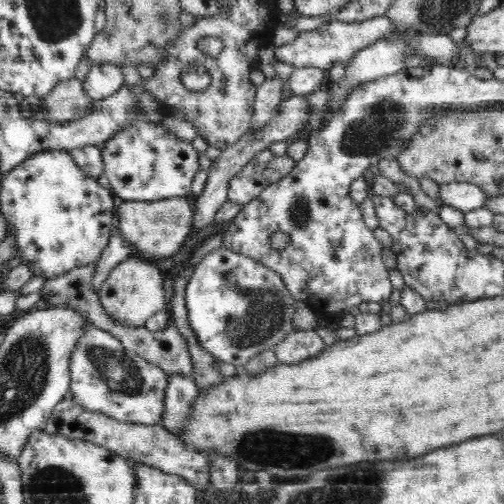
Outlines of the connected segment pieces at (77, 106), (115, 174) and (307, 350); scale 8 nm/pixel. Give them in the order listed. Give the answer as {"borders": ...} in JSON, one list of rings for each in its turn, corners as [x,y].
{"borders":[[[[76,77],[58,83],[42,99],[38,109],[27,108],[26,114],[30,119],[50,124],[64,124],[85,118],[90,114],[94,101],[84,91],[84,83]]],[[[139,108],[137,120],[102,144],[100,150],[111,190],[124,201],[152,202],[186,197],[192,193],[191,184],[200,168],[198,151],[192,147],[192,142],[176,138],[164,128],[164,122],[147,122],[142,108]]],[[[315,329],[294,330],[290,332],[273,353],[273,358],[277,358],[279,364],[298,364],[302,360],[318,356],[327,346],[318,336]]]]}

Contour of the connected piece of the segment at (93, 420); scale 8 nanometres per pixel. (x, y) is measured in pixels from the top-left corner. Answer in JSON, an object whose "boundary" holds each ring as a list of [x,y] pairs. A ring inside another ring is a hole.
{"boundary":[[[66,396],[52,410],[46,428],[50,434],[59,434],[69,439],[85,440],[103,446],[116,453],[122,459],[138,461],[147,466],[186,478],[196,490],[204,490],[210,486],[210,456],[194,447],[184,445],[172,432],[162,425],[146,426],[120,422],[104,413],[88,410],[76,403],[72,396]]]}

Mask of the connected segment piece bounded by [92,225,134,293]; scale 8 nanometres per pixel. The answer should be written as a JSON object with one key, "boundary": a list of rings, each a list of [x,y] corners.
{"boundary":[[[116,225],[108,239],[108,246],[106,246],[104,252],[100,255],[101,258],[96,263],[97,266],[95,267],[92,278],[92,289],[94,289],[96,293],[108,278],[110,272],[114,270],[118,264],[126,260],[129,255],[133,254],[133,251],[133,244],[130,244],[123,238],[120,234],[119,227]]]}

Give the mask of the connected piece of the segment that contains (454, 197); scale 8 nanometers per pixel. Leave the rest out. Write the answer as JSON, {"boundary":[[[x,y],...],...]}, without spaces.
{"boundary":[[[449,182],[439,185],[439,198],[443,205],[458,208],[463,213],[485,207],[486,201],[491,199],[487,192],[469,182]]]}

